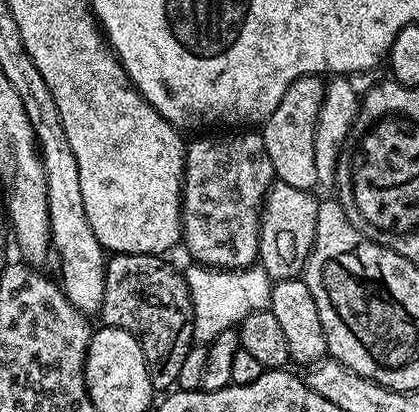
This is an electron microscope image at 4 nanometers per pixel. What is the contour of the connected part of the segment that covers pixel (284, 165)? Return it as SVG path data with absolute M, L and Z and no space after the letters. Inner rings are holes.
M315 74L294 80L294 84L286 88L286 96L282 96L278 108L270 112L262 126L272 173L279 181L291 184L293 188L312 190L318 183L318 168L314 168L314 132L325 89L325 79Z

